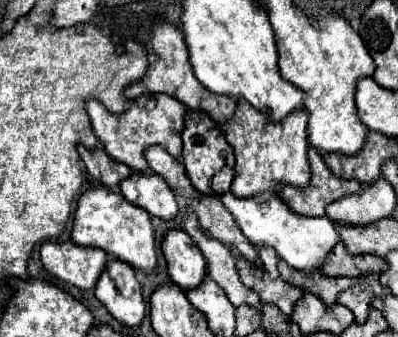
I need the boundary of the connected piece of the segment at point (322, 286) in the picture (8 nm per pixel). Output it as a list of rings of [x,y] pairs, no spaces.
[[[278,260],[278,270],[286,282],[320,296],[324,304],[334,304],[338,294],[354,284],[354,278],[346,278],[346,276],[330,278],[330,276],[324,276],[322,272],[316,272],[316,276],[300,276],[300,272],[292,272],[292,268],[284,264],[284,260]]]

